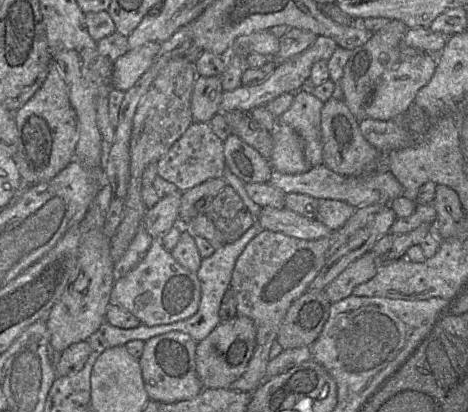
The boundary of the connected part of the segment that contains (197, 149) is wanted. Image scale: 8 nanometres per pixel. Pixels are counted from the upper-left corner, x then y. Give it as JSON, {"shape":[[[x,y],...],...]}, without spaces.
{"shape":[[[192,122],[157,162],[157,175],[185,192],[209,179],[223,178],[225,166],[223,142],[212,132],[208,123]]]}

